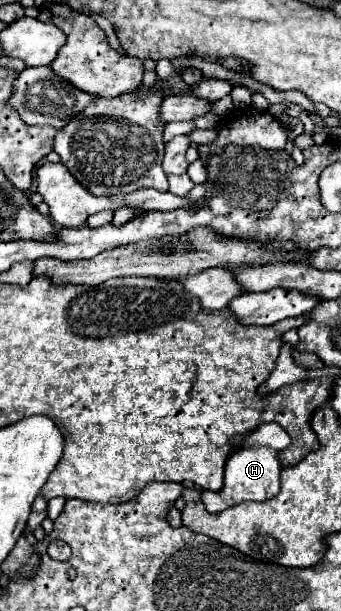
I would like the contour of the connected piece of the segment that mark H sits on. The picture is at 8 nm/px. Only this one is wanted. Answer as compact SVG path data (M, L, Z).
M260 424L240 446L234 446L232 454L224 466L224 488L218 492L202 492L202 502L208 512L222 512L224 508L248 502L248 500L268 500L280 490L280 452L290 446L290 436L278 424Z

